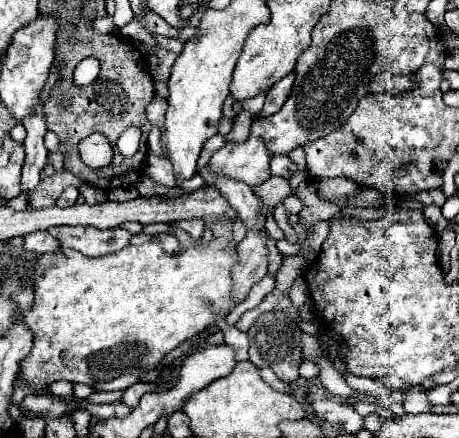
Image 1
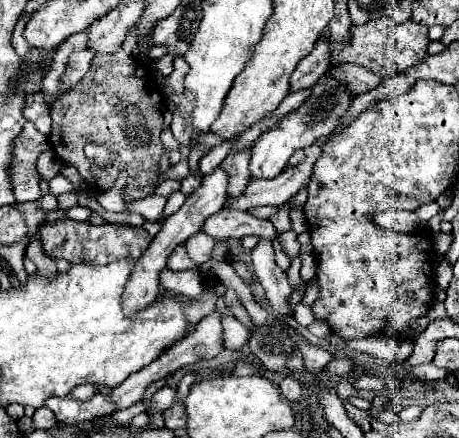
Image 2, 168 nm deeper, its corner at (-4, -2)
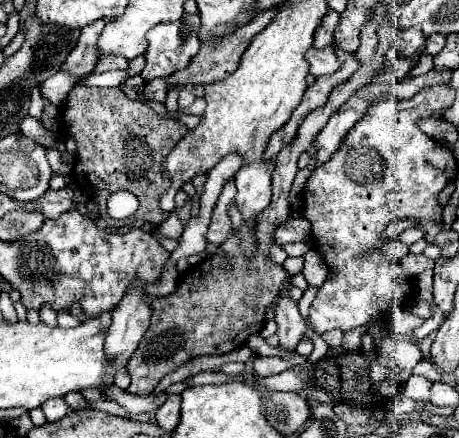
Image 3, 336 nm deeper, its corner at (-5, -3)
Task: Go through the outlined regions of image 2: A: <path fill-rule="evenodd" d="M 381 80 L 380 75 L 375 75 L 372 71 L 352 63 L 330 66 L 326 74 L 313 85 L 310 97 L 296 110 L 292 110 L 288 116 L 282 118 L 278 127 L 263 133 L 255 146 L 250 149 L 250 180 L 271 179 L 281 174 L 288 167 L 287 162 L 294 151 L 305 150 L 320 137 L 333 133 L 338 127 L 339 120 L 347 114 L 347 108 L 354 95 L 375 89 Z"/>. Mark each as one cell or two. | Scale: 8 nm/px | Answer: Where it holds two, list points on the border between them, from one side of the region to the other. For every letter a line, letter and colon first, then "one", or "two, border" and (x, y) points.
A: two, border (326, 74), (328, 73), (342, 84), (353, 96)

